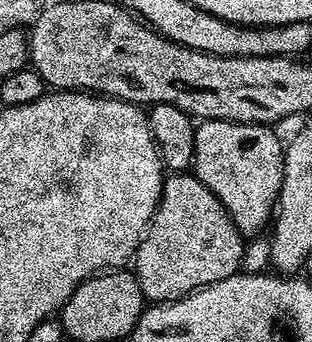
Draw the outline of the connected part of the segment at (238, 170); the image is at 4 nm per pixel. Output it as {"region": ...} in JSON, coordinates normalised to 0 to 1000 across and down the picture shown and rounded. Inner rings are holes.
{"region":[[[651,348],[622,377],[622,474],[615,509],[718,599],[737,640],[779,693],[814,693],[856,673],[891,602],[891,567],[904,550],[910,418],[875,395],[862,368],[837,360],[747,360],[702,348]]]}

